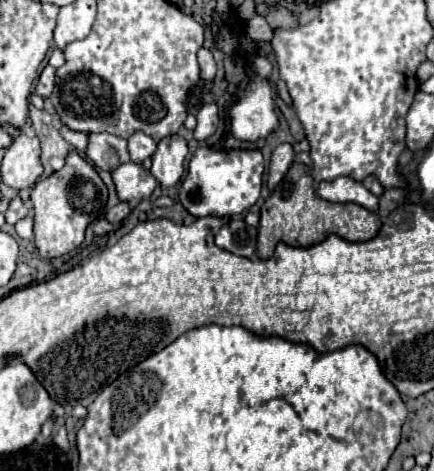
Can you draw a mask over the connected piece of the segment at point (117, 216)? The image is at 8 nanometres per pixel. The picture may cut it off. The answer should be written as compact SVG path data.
M118 202L114 208L110 208L110 210L106 212L106 220L112 222L114 226L118 226L118 224L128 216L128 212L130 212L128 202Z

